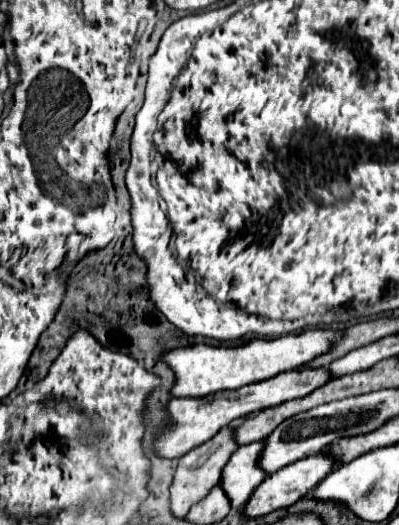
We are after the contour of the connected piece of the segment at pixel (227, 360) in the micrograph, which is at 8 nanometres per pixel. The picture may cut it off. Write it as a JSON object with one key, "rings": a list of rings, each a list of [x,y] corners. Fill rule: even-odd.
{"rings":[[[308,330],[304,334],[286,334],[274,340],[250,340],[240,348],[216,348],[208,344],[196,344],[188,348],[178,348],[168,352],[164,360],[168,360],[170,368],[176,372],[176,384],[172,388],[172,396],[192,396],[202,398],[208,394],[216,394],[220,390],[236,390],[252,382],[268,380],[280,372],[294,370],[318,354],[328,352],[334,338],[340,332],[332,330]]]}

